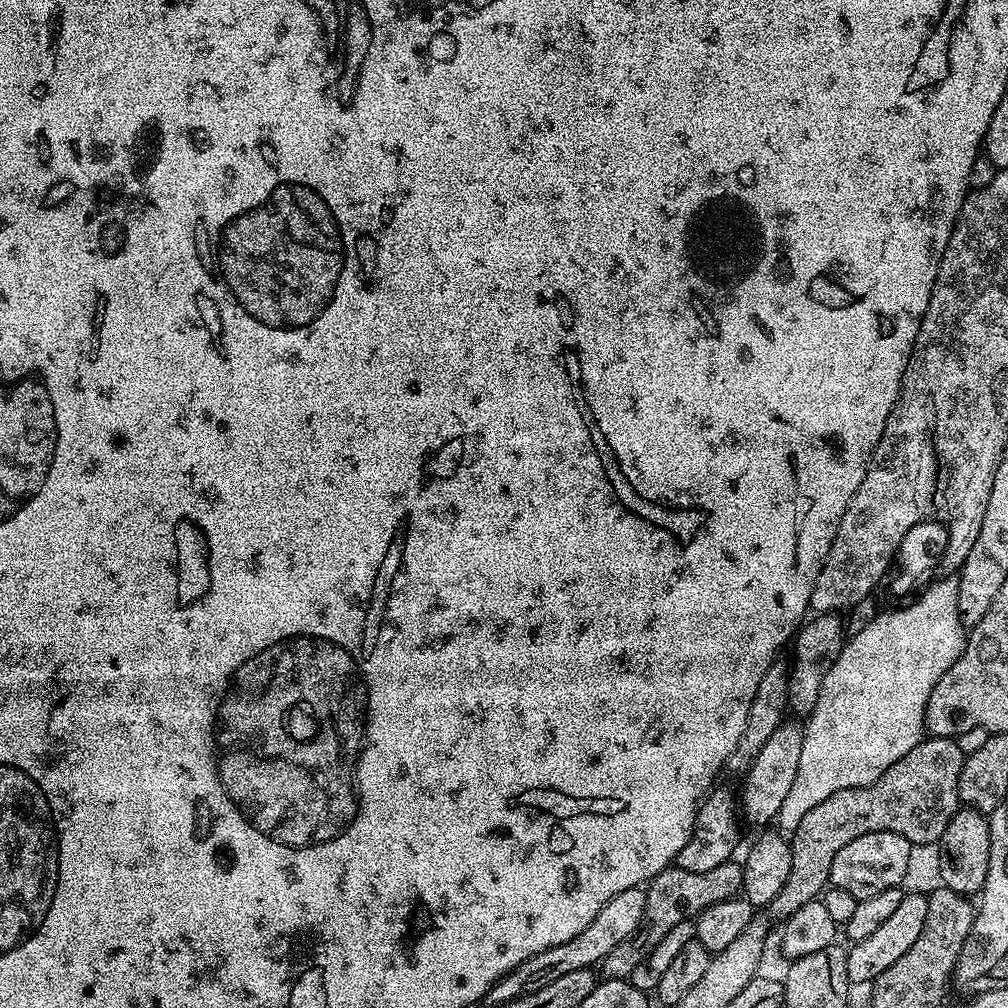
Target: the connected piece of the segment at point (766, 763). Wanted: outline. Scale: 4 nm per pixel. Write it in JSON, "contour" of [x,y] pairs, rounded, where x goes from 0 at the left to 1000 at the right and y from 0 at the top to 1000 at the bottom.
{"contour":[[[777,716],[768,724],[768,728],[764,729],[756,744],[752,745],[752,750],[737,771],[738,787],[733,787],[732,790],[732,802],[739,818],[747,817],[750,823],[754,823],[769,814],[776,804],[776,796],[780,796],[780,788],[784,788],[784,780],[788,780],[788,768],[792,768],[797,735],[798,722],[795,719]]]}

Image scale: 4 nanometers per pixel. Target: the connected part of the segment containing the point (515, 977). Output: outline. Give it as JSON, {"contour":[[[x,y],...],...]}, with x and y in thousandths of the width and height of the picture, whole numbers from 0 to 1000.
{"contour":[[[635,881],[617,883],[612,889],[605,891],[605,895],[597,899],[597,903],[593,903],[593,911],[589,911],[589,915],[585,915],[585,919],[581,919],[577,927],[569,927],[569,931],[565,931],[565,935],[558,935],[558,938],[538,942],[538,946],[527,948],[509,964],[503,964],[500,969],[493,972],[484,983],[483,995],[499,998],[510,990],[542,978],[542,974],[550,974],[550,970],[558,970],[558,966],[565,966],[565,962],[577,962],[594,957],[617,934],[625,933],[631,928],[632,921],[639,916],[640,892],[640,886]]]}

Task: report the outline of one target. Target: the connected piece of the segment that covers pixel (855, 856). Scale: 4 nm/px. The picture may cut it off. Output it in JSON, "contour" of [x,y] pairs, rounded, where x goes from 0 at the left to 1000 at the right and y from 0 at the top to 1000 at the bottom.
{"contour":[[[886,825],[855,827],[855,831],[839,835],[839,839],[827,847],[821,868],[824,880],[840,883],[847,887],[849,894],[867,891],[867,887],[875,887],[875,883],[894,880],[905,840],[898,829]]]}

